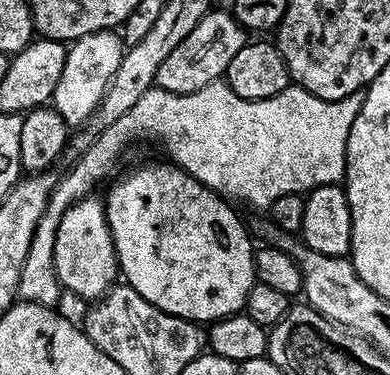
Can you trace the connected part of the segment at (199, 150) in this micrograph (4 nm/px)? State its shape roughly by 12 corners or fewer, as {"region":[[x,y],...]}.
{"region":[[144,91],[59,176],[18,297],[51,307],[60,219],[129,141],[268,207],[345,178],[365,92]]}

